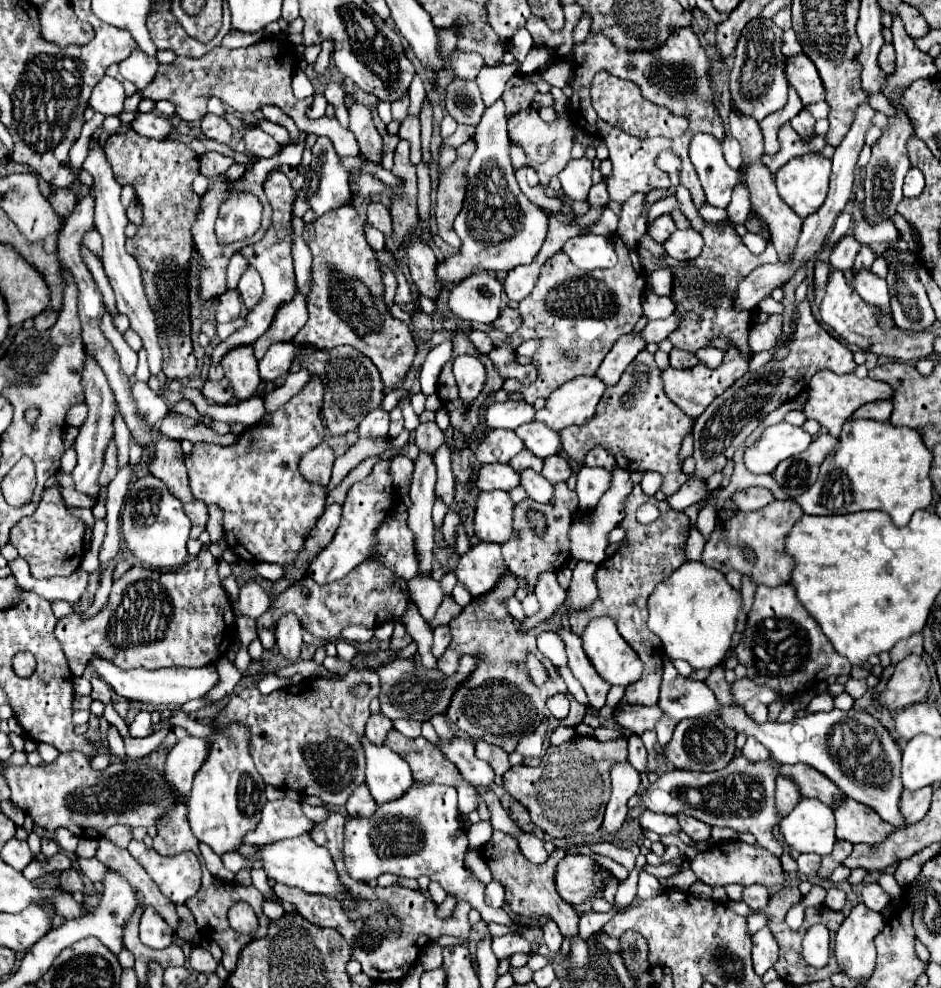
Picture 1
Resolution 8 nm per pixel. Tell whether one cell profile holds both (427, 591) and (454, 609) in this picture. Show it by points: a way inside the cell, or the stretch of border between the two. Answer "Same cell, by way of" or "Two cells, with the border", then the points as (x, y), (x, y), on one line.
Two cells, with the border (428, 623), (436, 615), (436, 611), (443, 603), (443, 600), (450, 595)

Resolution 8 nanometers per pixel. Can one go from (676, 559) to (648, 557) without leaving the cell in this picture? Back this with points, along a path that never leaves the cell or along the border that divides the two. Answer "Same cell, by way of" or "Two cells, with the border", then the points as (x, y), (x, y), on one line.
Same cell, by way of (662, 557)

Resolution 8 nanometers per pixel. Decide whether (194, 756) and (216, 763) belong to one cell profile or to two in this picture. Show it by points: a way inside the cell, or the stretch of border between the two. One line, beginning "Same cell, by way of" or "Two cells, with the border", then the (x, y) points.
Two cells, with the border (185, 800), (187, 796), (189, 796), (190, 794), (194, 777), (198, 774), (200, 767), (206, 762), (206, 759), (210, 754), (210, 740), (207, 739)

